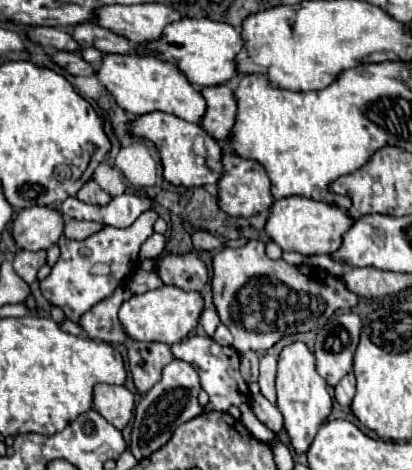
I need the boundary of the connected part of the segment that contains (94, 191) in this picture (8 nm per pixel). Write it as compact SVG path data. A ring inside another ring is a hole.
M88 182L80 188L80 192L76 194L78 200L86 202L86 204L108 204L112 200L112 196L108 192L104 192L96 182Z

